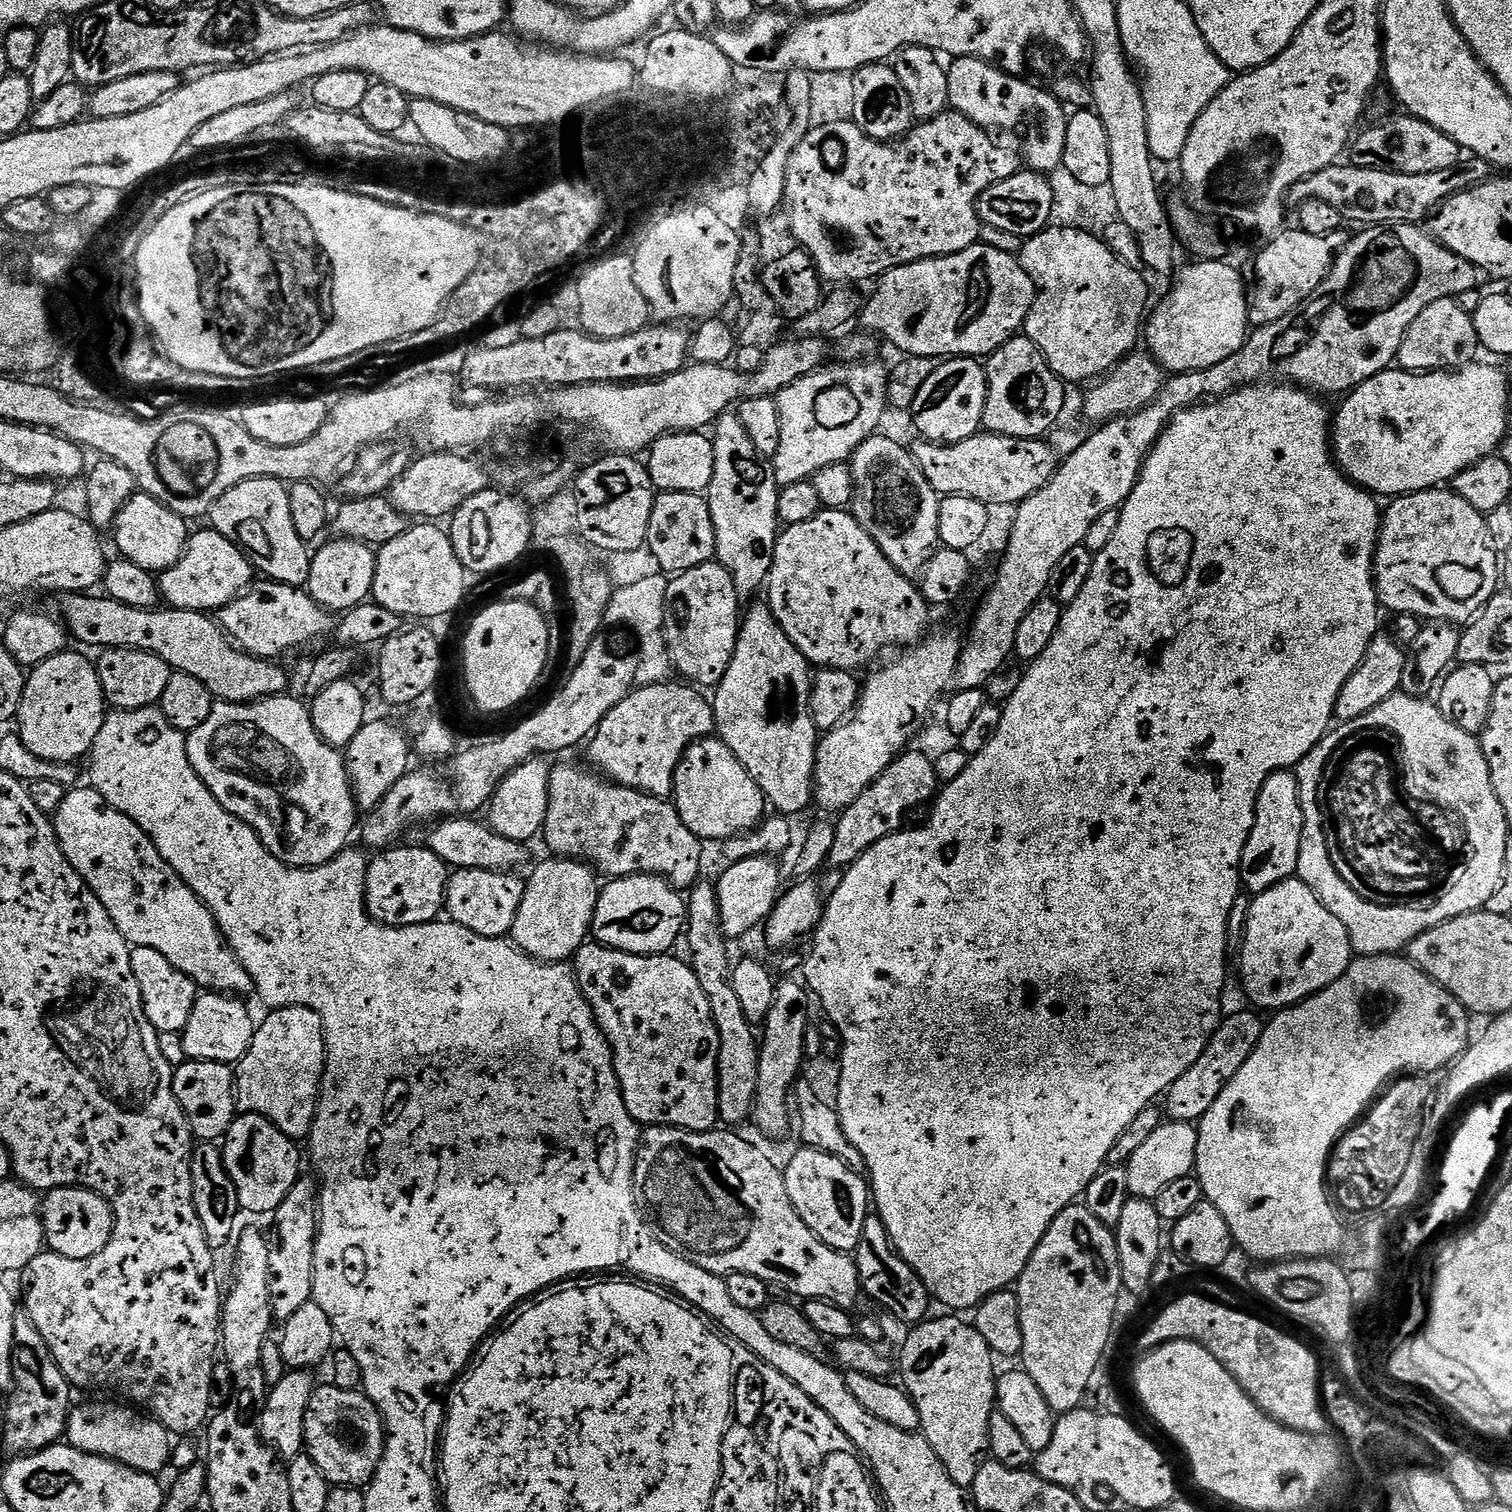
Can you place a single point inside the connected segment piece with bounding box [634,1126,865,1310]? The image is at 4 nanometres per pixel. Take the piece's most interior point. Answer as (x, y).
(718, 1201)

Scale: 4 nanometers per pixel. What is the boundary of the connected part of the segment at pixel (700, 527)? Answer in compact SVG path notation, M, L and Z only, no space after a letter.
M660 492L650 510L646 548L647 551L652 551L652 556L660 567L657 569L664 574L679 574L709 563L716 555L716 540L707 499L699 492Z

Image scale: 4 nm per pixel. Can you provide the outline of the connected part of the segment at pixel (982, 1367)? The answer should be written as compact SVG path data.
M944 1314L937 1320L925 1319L915 1325L912 1332L904 1340L904 1349L900 1352L900 1364L898 1360L898 1376L902 1381L902 1387L916 1407L916 1413L920 1419L920 1432L930 1442L934 1454L946 1466L946 1474L954 1478L958 1486L965 1490L971 1489L974 1478L978 1478L978 1470L989 1459L990 1453L990 1418L996 1403L996 1382L998 1379L997 1361L986 1346L982 1334L978 1334L975 1323L959 1320L959 1315Z

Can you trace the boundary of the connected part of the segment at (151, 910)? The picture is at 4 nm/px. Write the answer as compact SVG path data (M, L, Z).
M91 786L65 791L54 823L62 854L106 906L114 926L138 948L158 950L182 974L196 983L197 989L225 994L251 993L250 974L226 943L214 914L182 882L179 874L158 854L158 846L126 814L114 810L110 802Z

